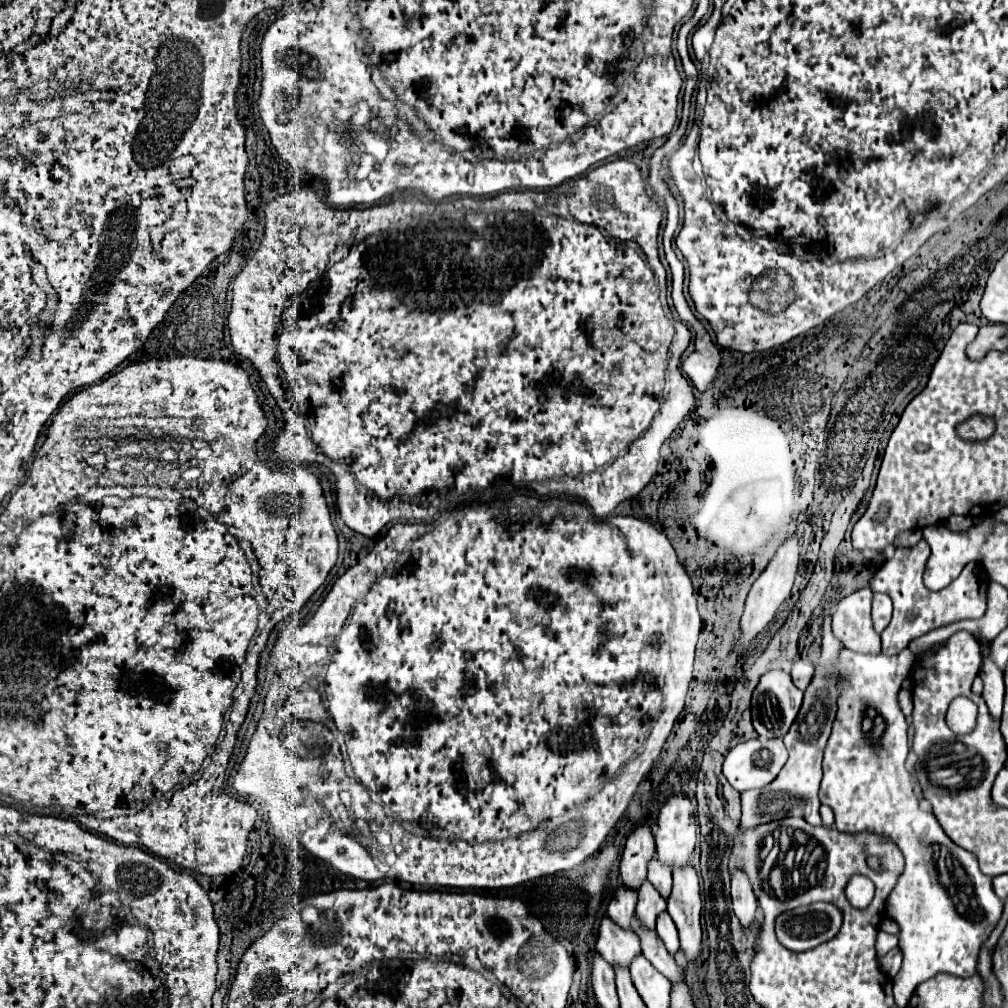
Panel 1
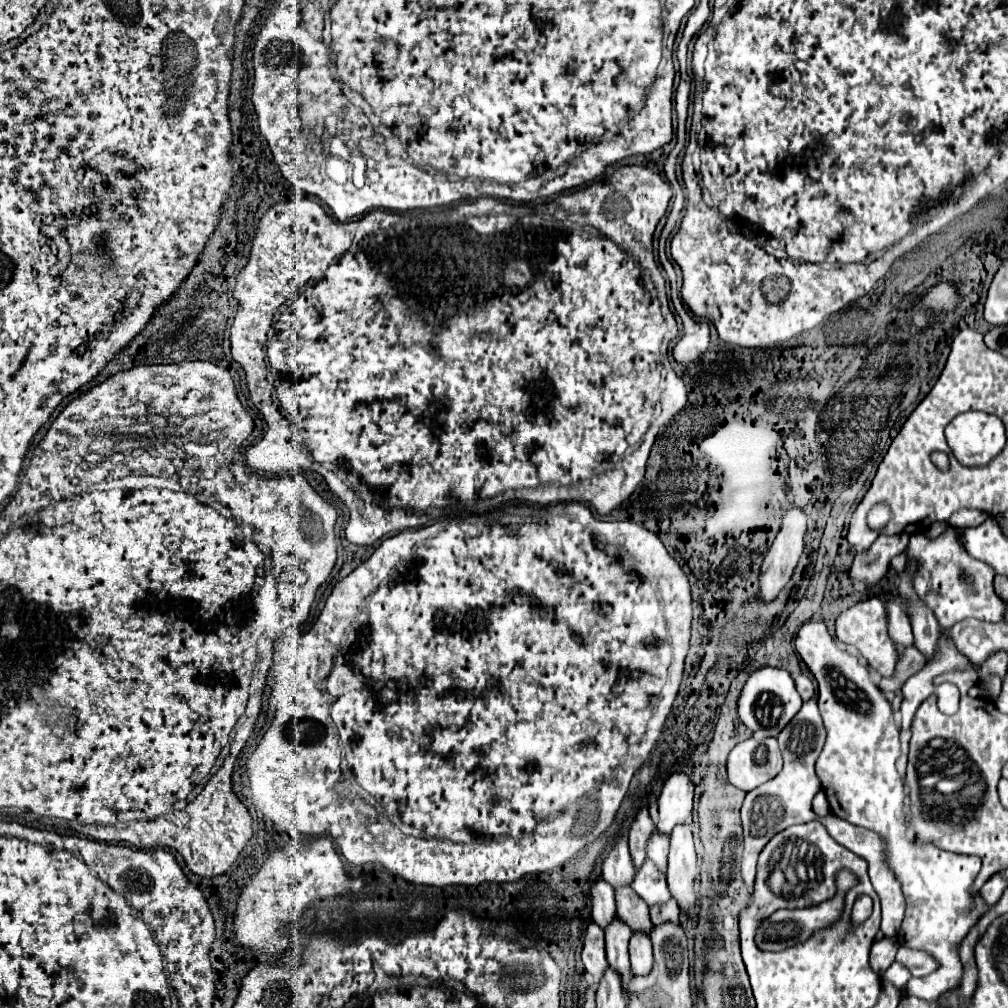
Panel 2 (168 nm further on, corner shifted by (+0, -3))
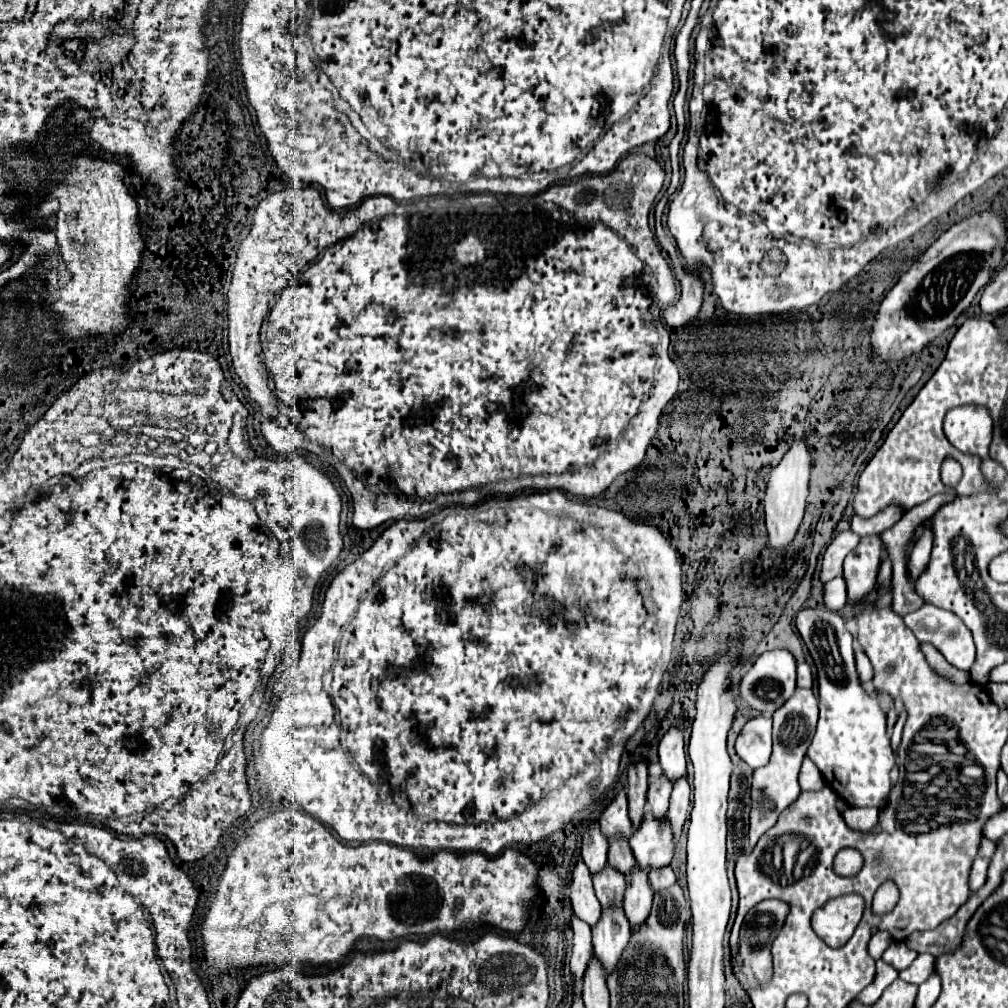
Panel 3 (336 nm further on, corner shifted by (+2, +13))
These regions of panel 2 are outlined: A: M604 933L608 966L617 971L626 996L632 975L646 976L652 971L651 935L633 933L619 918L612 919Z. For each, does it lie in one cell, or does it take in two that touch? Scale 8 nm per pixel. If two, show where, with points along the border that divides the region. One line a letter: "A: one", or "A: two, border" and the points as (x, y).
A: two, border (632, 932), (628, 940), (627, 952), (629, 968), (633, 974)

